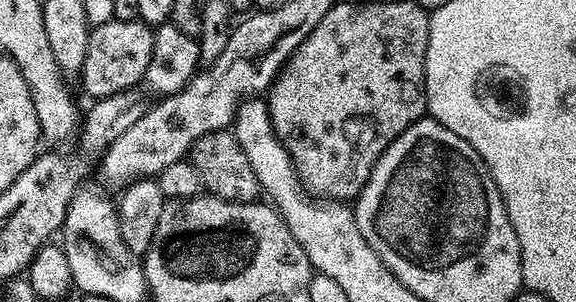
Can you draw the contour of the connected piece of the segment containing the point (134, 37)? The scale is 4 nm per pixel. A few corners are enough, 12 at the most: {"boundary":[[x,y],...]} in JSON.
{"boundary":[[92,26],[79,85],[92,100],[139,87],[153,27]]}

